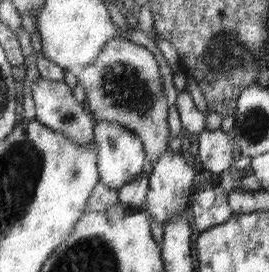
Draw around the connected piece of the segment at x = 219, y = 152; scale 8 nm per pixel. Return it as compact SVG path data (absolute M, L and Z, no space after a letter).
M220 128L202 130L198 134L198 156L202 166L211 173L225 172L235 164L235 140Z

